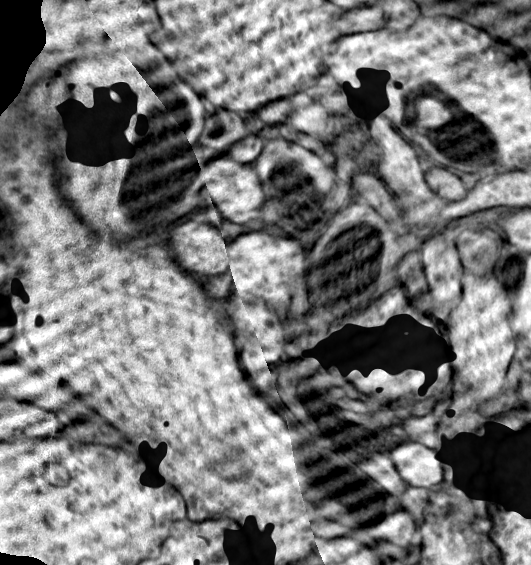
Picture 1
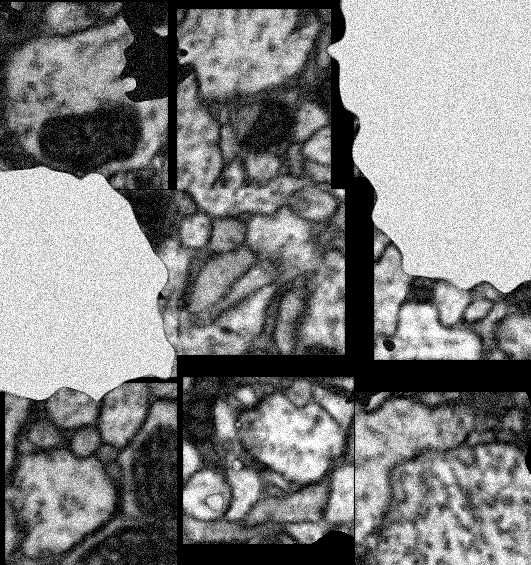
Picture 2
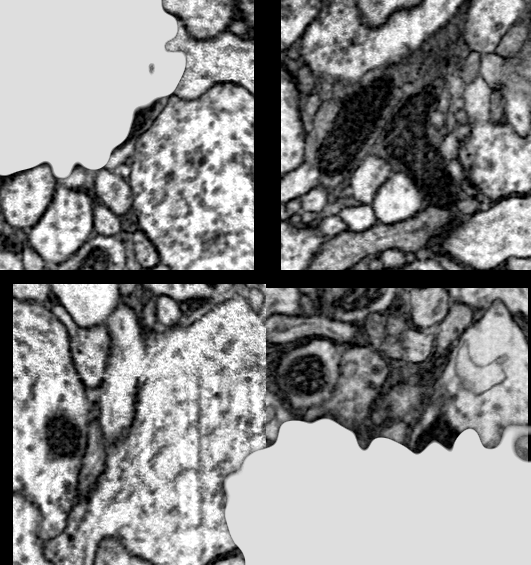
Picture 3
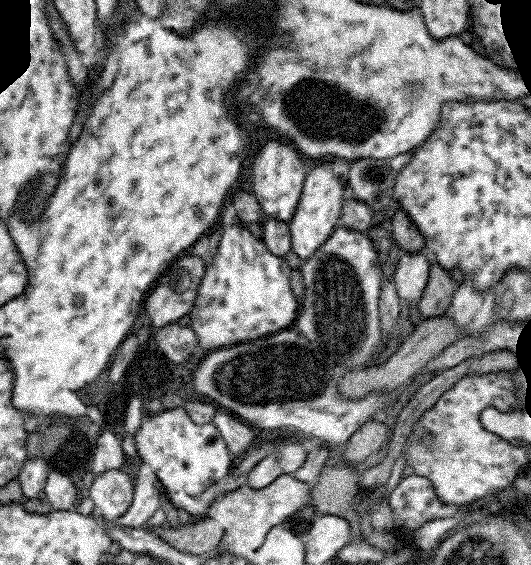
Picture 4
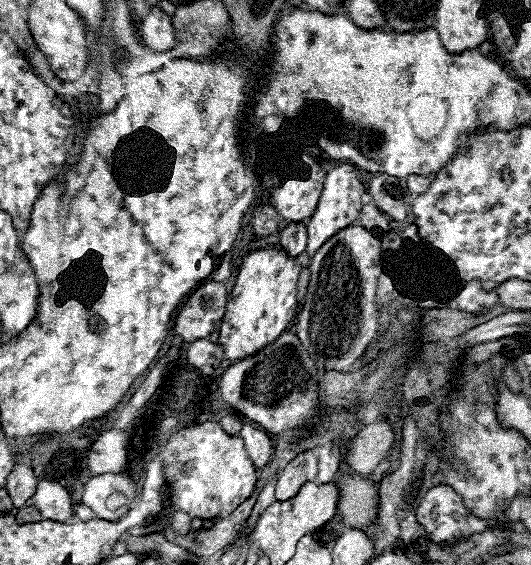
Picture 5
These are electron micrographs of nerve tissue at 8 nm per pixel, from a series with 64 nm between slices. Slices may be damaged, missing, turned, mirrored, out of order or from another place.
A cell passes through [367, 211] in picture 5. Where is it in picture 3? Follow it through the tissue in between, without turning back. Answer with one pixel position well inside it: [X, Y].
[106, 223]

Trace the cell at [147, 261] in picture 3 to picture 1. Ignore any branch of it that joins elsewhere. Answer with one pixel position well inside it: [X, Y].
[276, 111]

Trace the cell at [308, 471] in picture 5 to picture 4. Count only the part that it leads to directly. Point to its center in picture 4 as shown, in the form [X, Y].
[288, 460]

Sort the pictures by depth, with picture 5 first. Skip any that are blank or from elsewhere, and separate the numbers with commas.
5, 4, 2, 1, 3

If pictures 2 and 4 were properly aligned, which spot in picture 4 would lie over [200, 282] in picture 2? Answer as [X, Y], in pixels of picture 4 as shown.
[400, 349]

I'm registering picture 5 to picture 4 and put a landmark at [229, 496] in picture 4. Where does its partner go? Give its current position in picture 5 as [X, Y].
[261, 509]

